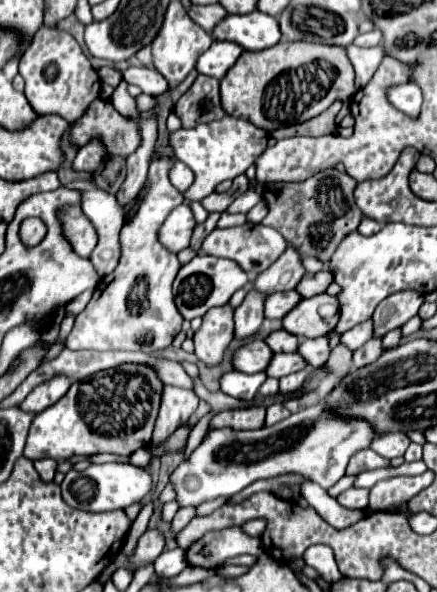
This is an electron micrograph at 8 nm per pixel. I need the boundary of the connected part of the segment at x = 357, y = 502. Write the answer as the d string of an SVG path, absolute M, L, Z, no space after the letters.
M346 489L342 491L336 501L346 509L366 509L368 507L368 489Z

